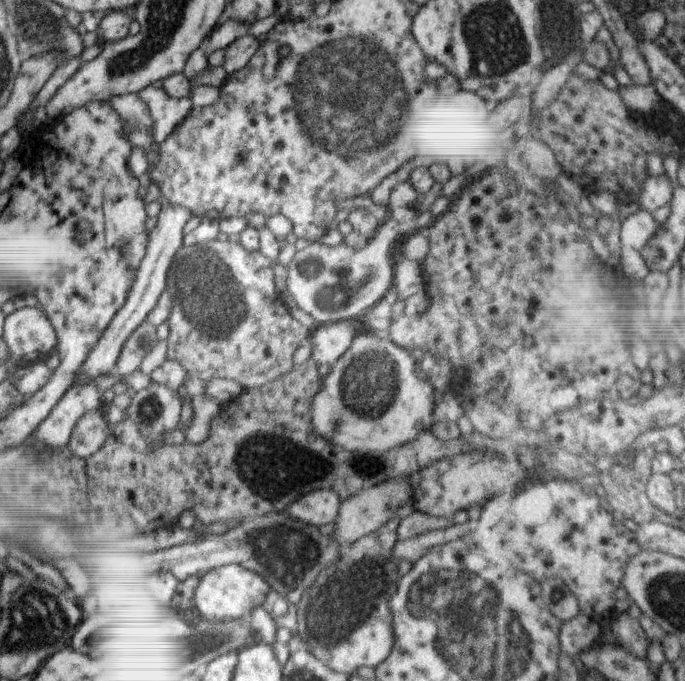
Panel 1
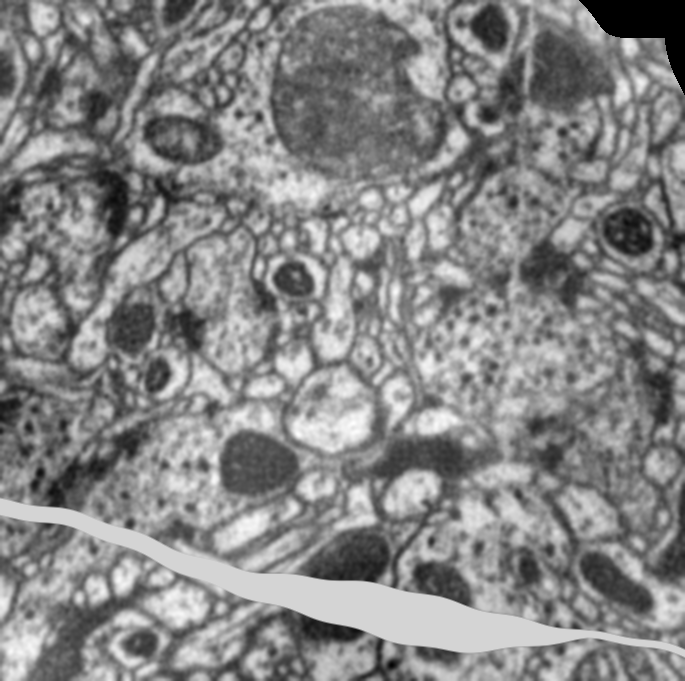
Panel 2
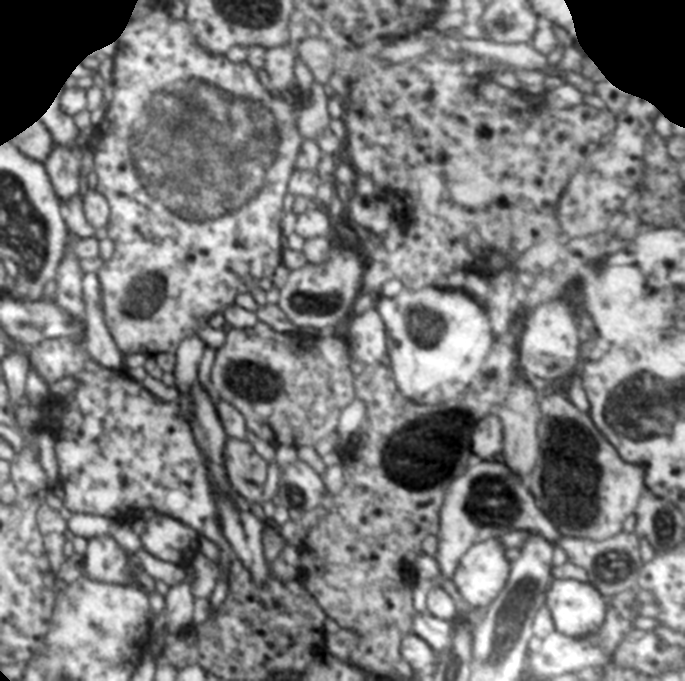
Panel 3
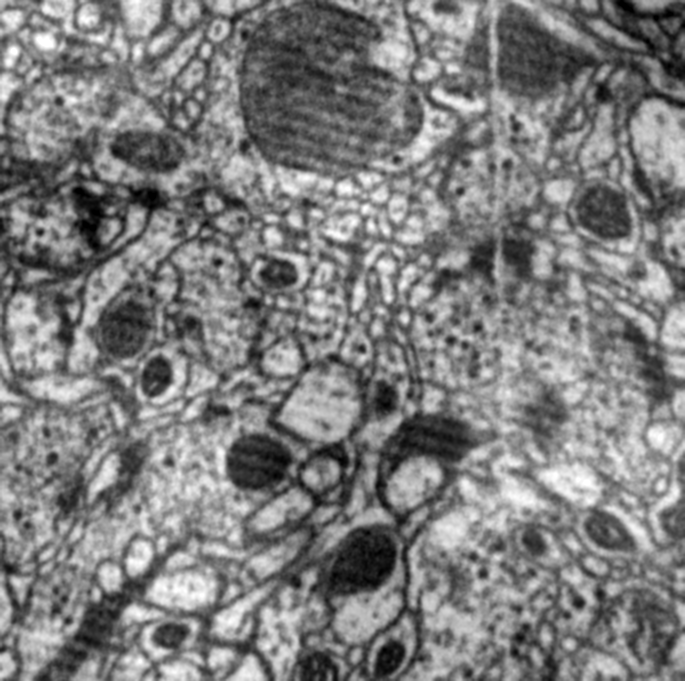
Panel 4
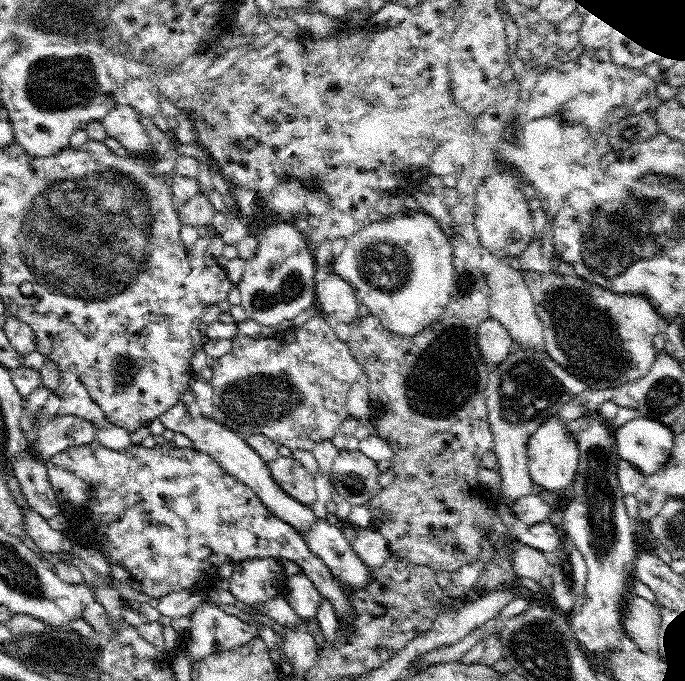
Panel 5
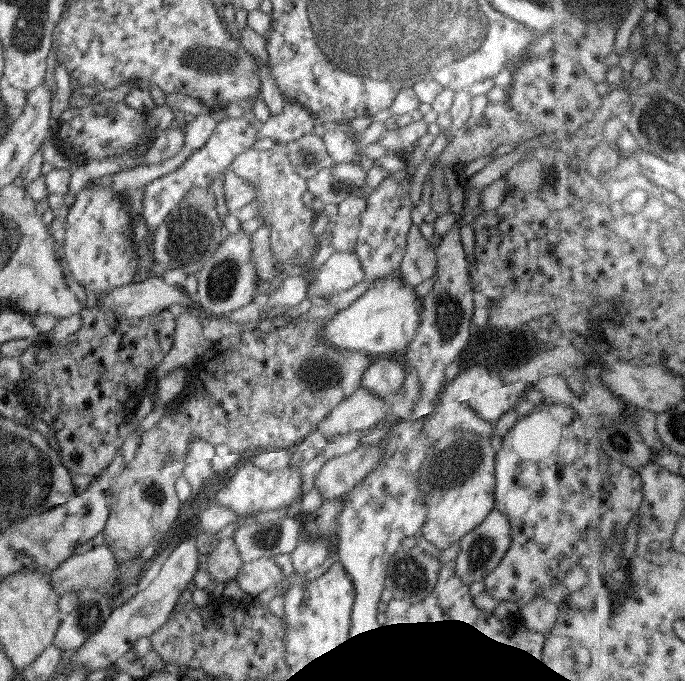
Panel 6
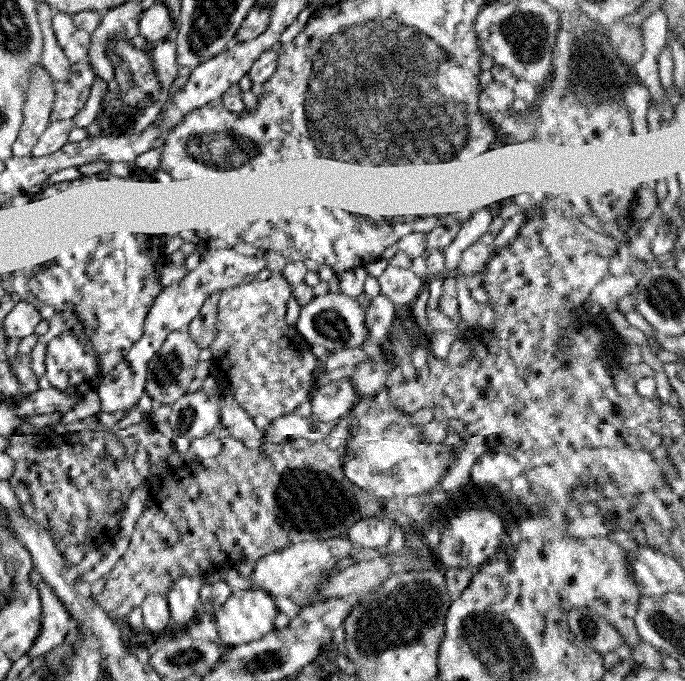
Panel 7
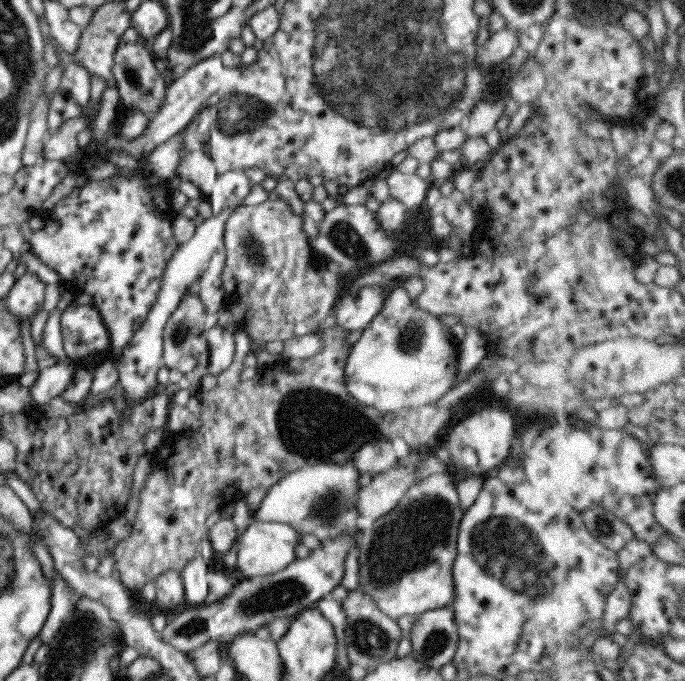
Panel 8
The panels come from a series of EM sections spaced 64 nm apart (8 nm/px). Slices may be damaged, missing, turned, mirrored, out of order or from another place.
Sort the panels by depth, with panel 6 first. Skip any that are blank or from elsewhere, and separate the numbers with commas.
6, 4, 2, 7, 8, 3, 5, 1

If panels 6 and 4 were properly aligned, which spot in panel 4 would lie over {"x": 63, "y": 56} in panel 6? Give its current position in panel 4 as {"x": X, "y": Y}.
{"x": 0, "y": 146}

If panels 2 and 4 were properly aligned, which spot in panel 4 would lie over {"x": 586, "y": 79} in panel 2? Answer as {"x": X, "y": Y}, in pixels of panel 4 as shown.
{"x": 552, "y": 51}

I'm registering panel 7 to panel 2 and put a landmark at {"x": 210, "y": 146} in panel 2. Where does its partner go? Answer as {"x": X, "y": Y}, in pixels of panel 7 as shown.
{"x": 240, "y": 154}

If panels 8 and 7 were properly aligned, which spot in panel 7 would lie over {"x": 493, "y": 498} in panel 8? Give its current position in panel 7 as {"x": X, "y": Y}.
{"x": 483, "y": 591}

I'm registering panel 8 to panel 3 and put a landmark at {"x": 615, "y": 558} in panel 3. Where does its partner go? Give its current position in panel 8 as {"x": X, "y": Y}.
{"x": 376, "y": 636}

